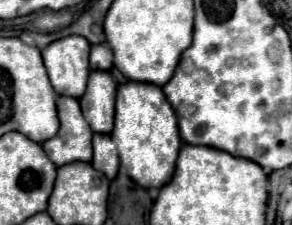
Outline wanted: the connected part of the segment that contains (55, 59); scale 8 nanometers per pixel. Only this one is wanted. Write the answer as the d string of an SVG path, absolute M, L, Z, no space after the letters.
M68 36L48 44L42 50L48 78L60 96L80 98L86 90L90 64L90 44L86 38Z

